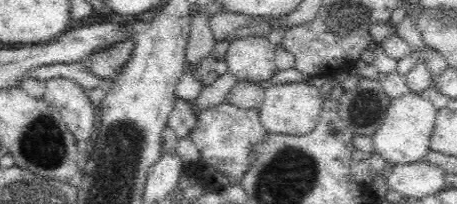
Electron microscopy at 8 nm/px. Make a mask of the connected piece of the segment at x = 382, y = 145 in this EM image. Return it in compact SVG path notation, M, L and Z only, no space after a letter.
M417 94L392 99L381 127L372 136L374 152L383 157L389 166L422 162L432 150L431 136L437 113L429 100Z

